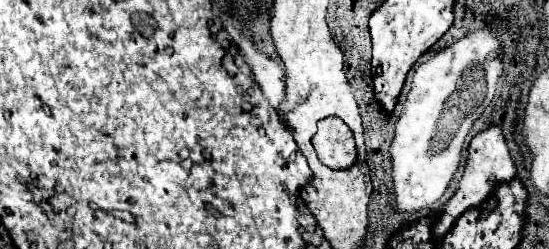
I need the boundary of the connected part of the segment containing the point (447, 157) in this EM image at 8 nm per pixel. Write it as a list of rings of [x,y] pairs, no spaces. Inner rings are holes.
[[[479,29],[451,47],[437,53],[433,59],[427,59],[415,69],[411,91],[405,95],[403,109],[395,121],[395,137],[389,147],[389,161],[391,161],[391,179],[393,179],[393,213],[419,213],[423,209],[429,209],[447,189],[449,181],[453,179],[453,173],[459,167],[461,161],[461,147],[465,143],[465,137],[471,129],[471,125],[477,121],[477,117],[485,111],[485,107],[491,103],[495,89],[497,89],[497,77],[501,75],[501,43],[489,29]]]

